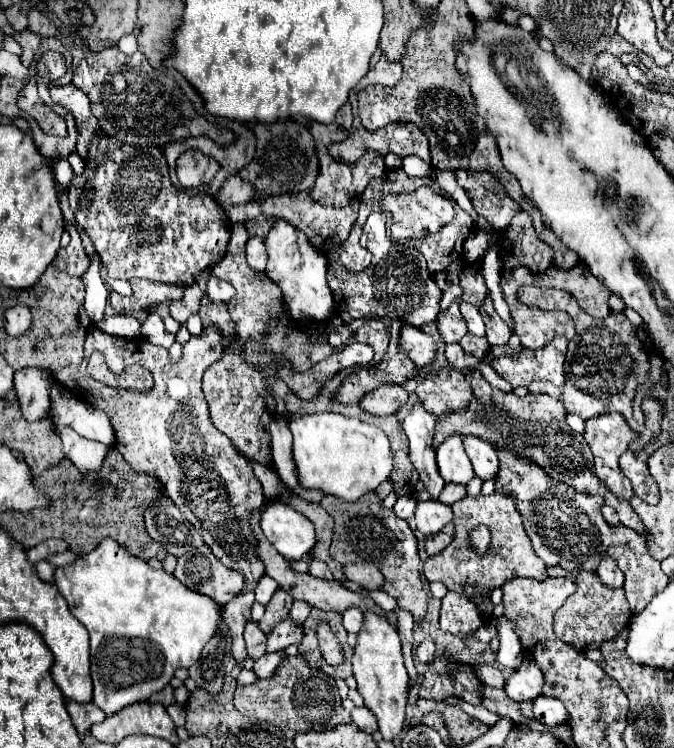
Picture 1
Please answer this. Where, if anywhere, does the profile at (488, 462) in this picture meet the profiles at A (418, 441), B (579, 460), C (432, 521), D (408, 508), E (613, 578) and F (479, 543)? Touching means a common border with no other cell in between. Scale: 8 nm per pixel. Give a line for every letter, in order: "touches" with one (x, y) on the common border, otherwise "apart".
A: apart
B: touches (485, 440)
C: apart
D: apart
E: apart
F: apart

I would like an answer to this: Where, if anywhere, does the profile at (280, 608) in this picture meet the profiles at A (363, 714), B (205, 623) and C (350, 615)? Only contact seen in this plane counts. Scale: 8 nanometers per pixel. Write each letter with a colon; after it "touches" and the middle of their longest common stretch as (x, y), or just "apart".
A: apart
B: apart
C: apart

